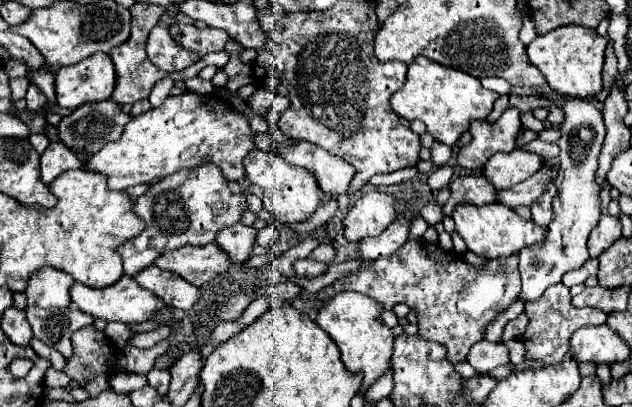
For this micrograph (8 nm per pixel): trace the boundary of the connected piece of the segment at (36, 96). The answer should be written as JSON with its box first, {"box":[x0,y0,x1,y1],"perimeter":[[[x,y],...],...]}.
{"box":[26,85,46,111],"perimeter":[[[30,85],[30,87],[28,87],[28,93],[26,93],[26,107],[28,107],[30,111],[40,111],[44,103],[46,103],[44,93],[42,93],[36,85]]]}

